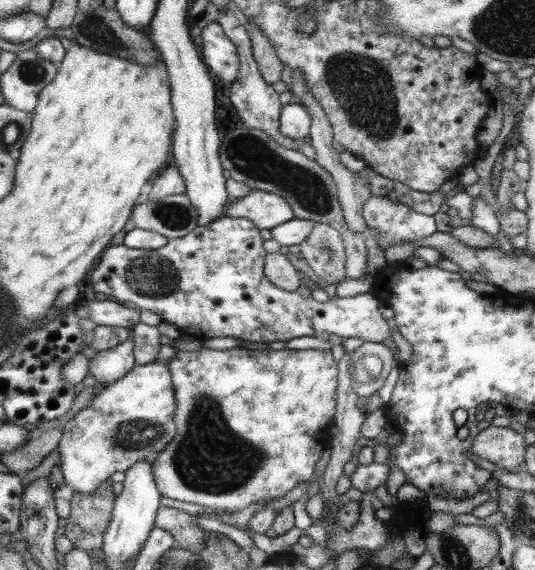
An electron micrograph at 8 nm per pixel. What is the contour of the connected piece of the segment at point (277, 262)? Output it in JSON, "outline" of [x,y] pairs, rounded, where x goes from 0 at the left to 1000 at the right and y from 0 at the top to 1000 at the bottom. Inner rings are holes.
{"outline":[[[521,442],[495,446],[492,482],[507,500],[533,511],[555,511],[564,502],[551,468],[536,456],[533,446]]]}

